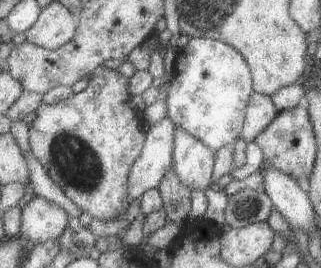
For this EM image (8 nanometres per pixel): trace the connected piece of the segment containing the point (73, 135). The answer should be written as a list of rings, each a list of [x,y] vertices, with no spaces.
[[[99,66],[92,74],[88,87],[77,95],[58,101],[53,105],[41,104],[35,121],[30,125],[31,153],[46,168],[48,176],[58,185],[66,197],[96,220],[109,221],[120,218],[133,201],[129,195],[128,179],[136,159],[145,145],[145,134],[140,121],[130,107],[129,79],[117,69]]]

